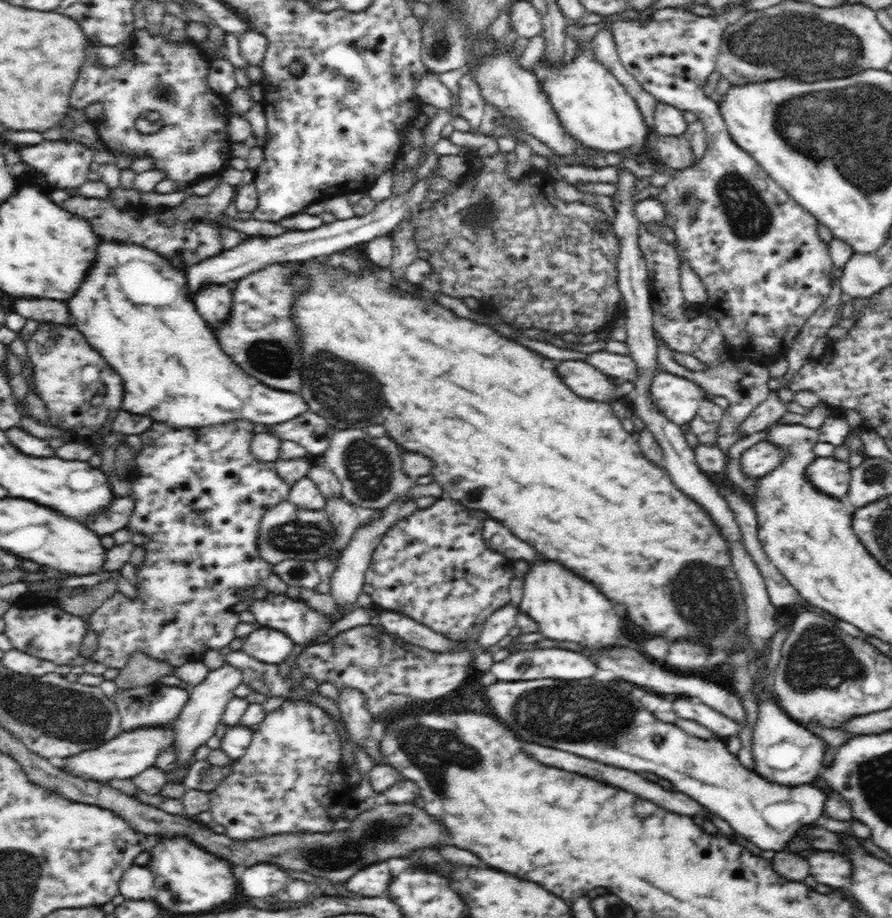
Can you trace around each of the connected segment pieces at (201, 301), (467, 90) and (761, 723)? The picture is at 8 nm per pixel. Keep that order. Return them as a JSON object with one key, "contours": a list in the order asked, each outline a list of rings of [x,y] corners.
{"contours":[[[[210,283],[210,286],[198,290],[193,301],[198,313],[202,315],[211,330],[214,330],[229,315],[233,300],[228,286],[215,286]]],[[[466,72],[458,82],[460,88],[459,103],[461,104],[460,116],[468,120],[471,130],[470,133],[478,133],[480,121],[484,118],[485,102],[480,93],[478,83],[474,77]]],[[[776,697],[758,703],[757,709],[757,721],[752,728],[752,755],[756,761],[754,773],[770,783],[792,786],[810,784],[814,777],[820,776],[828,748],[826,742],[790,718]]]]}

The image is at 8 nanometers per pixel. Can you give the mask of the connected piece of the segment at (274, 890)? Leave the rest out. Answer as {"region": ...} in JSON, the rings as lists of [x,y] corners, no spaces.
{"region":[[[256,863],[252,866],[232,866],[232,871],[239,881],[240,890],[246,896],[268,898],[268,896],[285,897],[285,888],[292,880],[288,873],[270,863]]]}

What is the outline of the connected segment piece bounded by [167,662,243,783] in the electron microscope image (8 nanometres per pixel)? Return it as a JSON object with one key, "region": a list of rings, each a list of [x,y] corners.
{"region":[[[225,662],[219,668],[209,670],[208,676],[200,684],[191,687],[189,699],[172,724],[174,730],[172,750],[178,752],[179,766],[176,771],[167,773],[168,781],[176,781],[176,783],[182,781],[184,774],[187,772],[187,767],[195,760],[193,757],[195,750],[202,744],[206,744],[208,738],[214,735],[215,728],[220,723],[219,720],[225,711],[226,705],[235,697],[234,690],[242,683],[240,669]]]}

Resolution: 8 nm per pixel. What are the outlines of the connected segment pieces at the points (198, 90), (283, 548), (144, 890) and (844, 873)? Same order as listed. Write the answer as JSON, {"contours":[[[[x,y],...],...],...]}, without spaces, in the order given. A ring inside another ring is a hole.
{"contours":[[[[145,28],[135,29],[133,34],[129,36],[128,41],[120,45],[118,49],[124,57],[119,65],[114,66],[113,68],[108,68],[108,66],[95,64],[93,60],[92,62],[88,62],[88,64],[84,66],[84,70],[80,70],[80,78],[76,80],[76,84],[74,84],[74,88],[72,88],[72,96],[70,96],[70,104],[72,104],[72,108],[76,109],[84,109],[92,102],[102,102],[104,112],[97,125],[97,136],[99,136],[99,141],[102,143],[102,150],[109,151],[112,154],[120,153],[124,155],[126,159],[152,159],[155,169],[165,172],[165,178],[172,180],[180,191],[184,189],[188,192],[191,185],[194,185],[203,179],[210,178],[215,174],[219,174],[220,171],[228,166],[228,162],[232,158],[230,149],[231,142],[228,140],[229,137],[227,133],[227,122],[231,112],[224,97],[216,94],[207,82],[208,70],[210,68],[207,57],[200,52],[199,48],[195,46],[194,42],[190,42],[190,40],[181,43],[180,45],[174,45],[174,43],[169,44],[164,41],[164,37],[161,35],[152,36]],[[152,110],[160,113],[161,119],[164,120],[164,125],[155,133],[144,134],[136,129],[135,120],[146,111]]],[[[284,500],[268,509],[260,522],[258,546],[260,557],[276,566],[286,560],[316,561],[325,557],[334,544],[335,527],[329,520],[326,509],[310,510],[299,508]]],[[[132,865],[120,879],[120,892],[128,900],[153,899],[155,876],[147,865]]],[[[814,851],[805,857],[809,864],[809,874],[820,884],[834,889],[846,888],[852,880],[852,861],[842,853]]]]}

